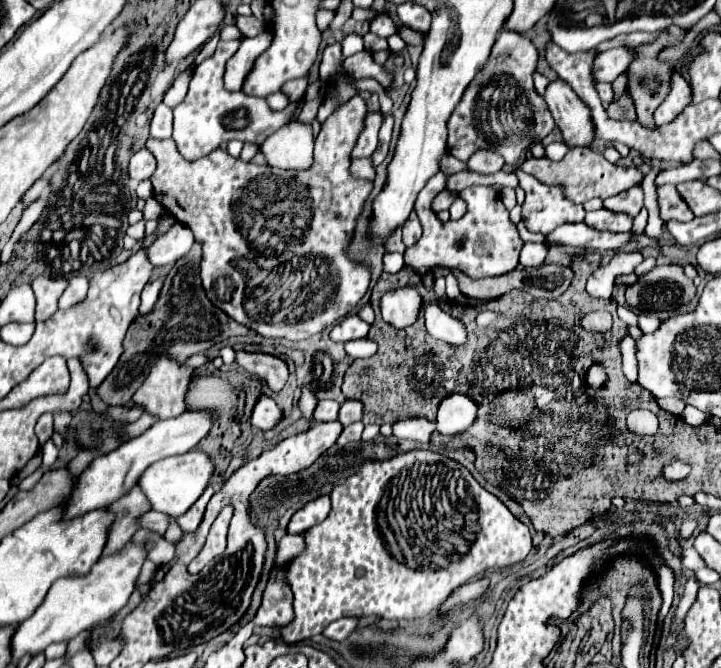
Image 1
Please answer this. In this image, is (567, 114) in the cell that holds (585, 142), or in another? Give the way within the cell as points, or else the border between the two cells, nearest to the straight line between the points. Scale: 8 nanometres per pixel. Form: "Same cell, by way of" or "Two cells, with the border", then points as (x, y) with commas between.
Same cell, by way of (582, 127)

